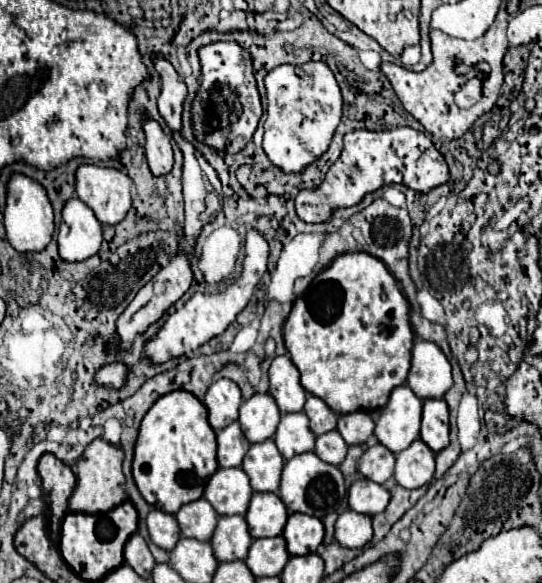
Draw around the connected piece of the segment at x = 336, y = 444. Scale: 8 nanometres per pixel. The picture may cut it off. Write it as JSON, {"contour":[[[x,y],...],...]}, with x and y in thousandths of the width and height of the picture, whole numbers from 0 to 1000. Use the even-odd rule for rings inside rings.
{"contour":[[[609,738],[601,744],[590,744],[583,751],[583,768],[579,775],[598,789],[598,792],[609,792],[609,796],[631,796],[631,789],[638,786],[638,775],[642,775],[642,762],[635,758],[635,751],[627,748],[624,738]]]}

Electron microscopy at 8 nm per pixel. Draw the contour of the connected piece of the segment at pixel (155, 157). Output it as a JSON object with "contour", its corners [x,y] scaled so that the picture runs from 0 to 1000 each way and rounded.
{"contour":[[[273,199],[262,209],[262,223],[269,233],[266,257],[269,257],[269,271],[273,271],[280,298],[288,298],[288,302],[310,298],[317,292],[317,278],[321,278],[314,237],[303,230],[295,213]]]}

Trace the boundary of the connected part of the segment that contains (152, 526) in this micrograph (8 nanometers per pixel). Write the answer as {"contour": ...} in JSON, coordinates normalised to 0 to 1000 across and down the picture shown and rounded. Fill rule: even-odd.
{"contour":[[[280,875],[269,889],[269,899],[273,899],[273,913],[277,913],[280,930],[310,947],[332,926],[332,902],[317,882],[306,882],[299,875]]]}

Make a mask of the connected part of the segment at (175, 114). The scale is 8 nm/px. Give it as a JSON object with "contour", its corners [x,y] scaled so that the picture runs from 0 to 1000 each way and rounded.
{"contour":[[[284,96],[280,106],[284,106],[288,123],[295,127],[295,144],[299,144],[299,154],[295,154],[295,165],[292,165],[292,189],[317,223],[332,223],[336,175],[347,161],[343,144],[306,99]]]}

